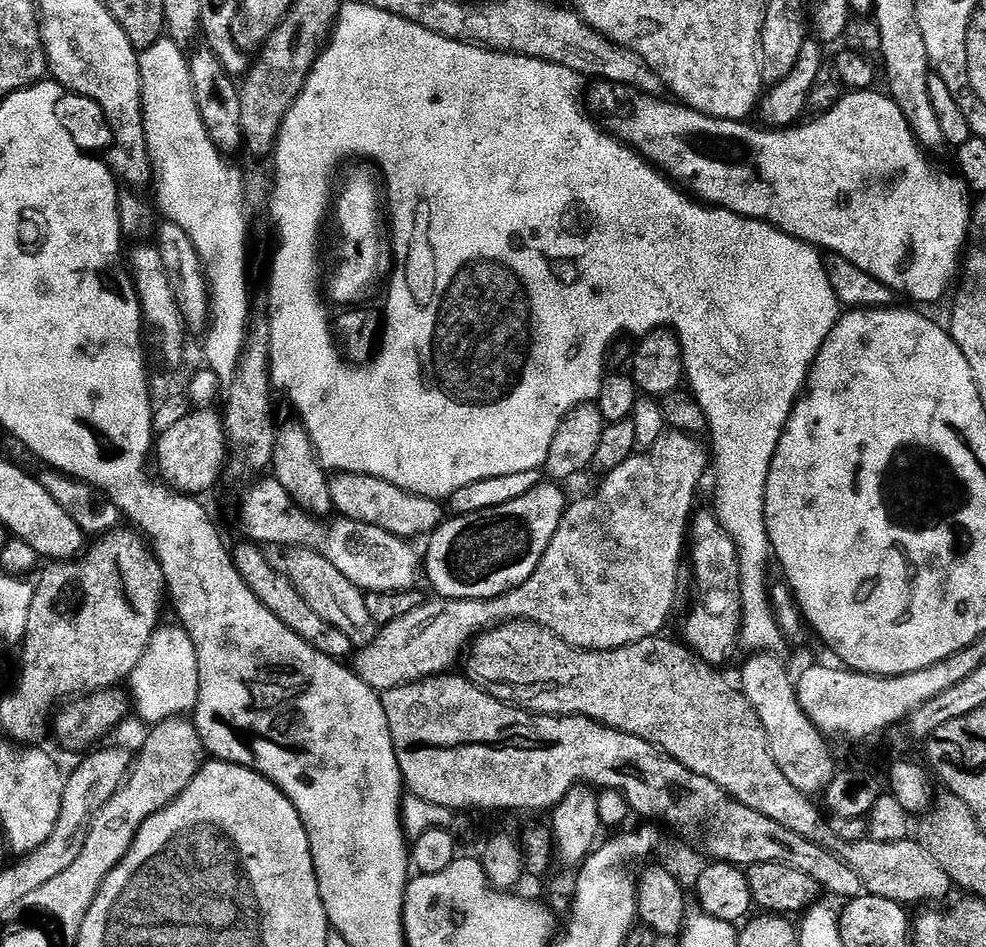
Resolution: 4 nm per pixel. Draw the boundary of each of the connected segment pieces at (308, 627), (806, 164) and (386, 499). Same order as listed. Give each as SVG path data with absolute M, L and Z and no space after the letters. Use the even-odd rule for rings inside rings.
M243 543L244 544L240 545L237 550L234 550L234 559L236 561L238 574L244 579L246 586L250 586L252 593L258 597L283 624L290 626L290 630L294 630L294 634L298 634L298 638L302 638L307 644L314 646L314 650L326 654L331 660L347 661L354 652L350 638L346 638L346 634L342 634L342 630L338 630L338 626L330 626L326 622L322 622L322 618L318 618L318 614L314 614L314 610L310 610L310 606L306 606L302 594L298 594L298 590L292 585L287 575L285 575L281 569L279 572L279 570L260 553L263 551L261 551L255 543Z
M625 84L605 89L600 96L600 108L611 135L635 148L665 177L681 185L689 184L701 201L739 216L762 220L795 240L840 256L920 304L942 299L952 279L953 284L957 279L966 248L966 185L959 175L940 176L928 161L924 153L927 151L917 140L908 117L883 91L852 90L827 112L819 113L817 120L809 119L788 128L755 128L752 122L715 120L679 102L659 100L659 95L639 92Z
M343 472L333 475L328 485L332 507L343 519L366 522L370 526L378 526L378 530L386 530L395 536L413 538L412 536L425 535L424 537L427 537L446 519L445 505L441 501L415 496L413 492L403 492L398 486L382 478Z

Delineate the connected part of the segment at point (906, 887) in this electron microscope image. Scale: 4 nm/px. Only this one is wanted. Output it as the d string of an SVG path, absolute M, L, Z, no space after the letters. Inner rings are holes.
M865 838L843 845L838 855L848 863L850 870L854 870L854 874L858 874L867 895L886 898L895 904L936 906L939 905L936 904L939 900L946 899L954 892L952 879L946 874L946 870L942 870L942 866L938 866L938 862L930 858L923 843L912 838L896 842L878 842Z

